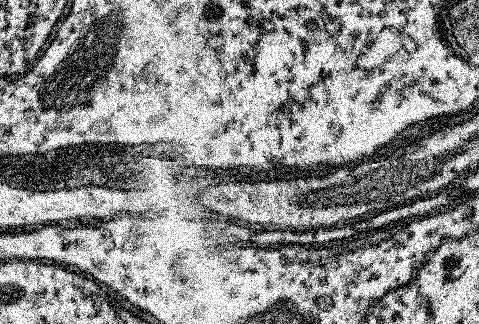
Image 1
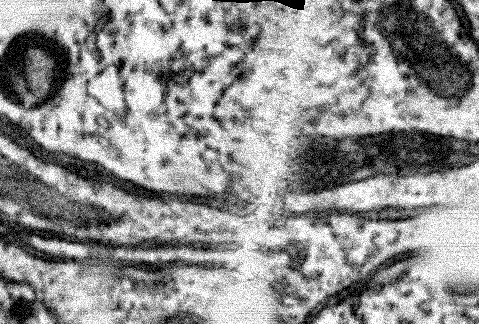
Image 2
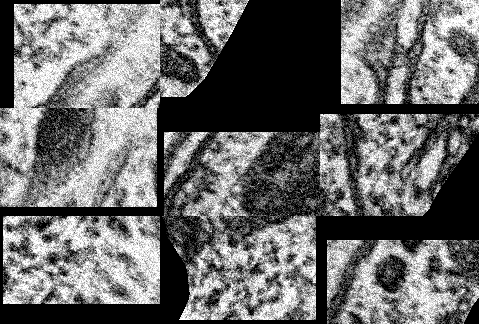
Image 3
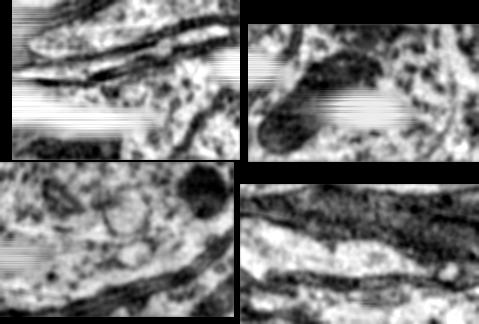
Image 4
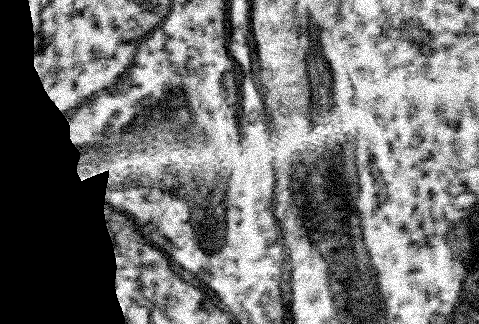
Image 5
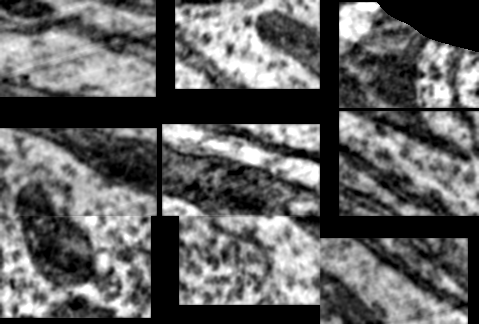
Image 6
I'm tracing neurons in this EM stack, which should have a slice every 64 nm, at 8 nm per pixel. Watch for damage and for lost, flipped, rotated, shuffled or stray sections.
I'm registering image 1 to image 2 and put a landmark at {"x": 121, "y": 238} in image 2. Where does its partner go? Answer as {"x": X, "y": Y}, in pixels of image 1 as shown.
{"x": 348, "y": 215}

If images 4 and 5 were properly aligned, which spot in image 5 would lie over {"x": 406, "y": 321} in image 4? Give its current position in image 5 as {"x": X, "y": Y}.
{"x": 247, "y": 261}

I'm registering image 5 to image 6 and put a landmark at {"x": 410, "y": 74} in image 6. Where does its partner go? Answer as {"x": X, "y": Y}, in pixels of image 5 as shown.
{"x": 128, "y": 131}

